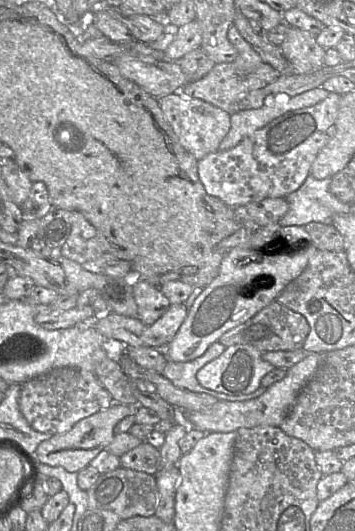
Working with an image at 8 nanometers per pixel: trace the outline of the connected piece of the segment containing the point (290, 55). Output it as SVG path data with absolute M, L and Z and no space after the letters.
M290 26L280 49L291 73L308 74L325 66L325 49L308 31Z

